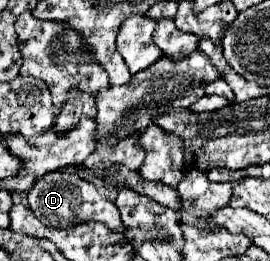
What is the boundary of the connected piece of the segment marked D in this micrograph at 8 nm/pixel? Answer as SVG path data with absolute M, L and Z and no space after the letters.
M56 170L36 180L32 190L28 192L28 206L42 224L52 228L72 228L76 224L98 220L98 222L110 224L112 231L126 234L116 204L106 200L92 182L82 180L78 174L72 174L72 172Z

